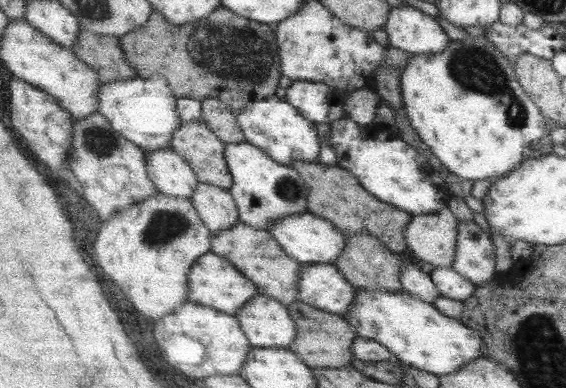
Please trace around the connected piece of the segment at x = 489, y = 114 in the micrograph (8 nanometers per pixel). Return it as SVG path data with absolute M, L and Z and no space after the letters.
M486 36L466 37L464 41L452 41L447 50L435 54L413 54L411 61L408 62L406 69L401 73L401 88L403 93L403 107L405 113L413 126L413 129L419 134L421 140L429 147L432 153L441 160L441 162L460 179L466 181L478 181L496 177L504 179L506 175L510 175L511 171L518 167L522 161L524 151L533 143L542 139L548 131L546 124L546 116L541 109L536 105L535 100L524 91L522 84L518 81L515 72L515 64L507 55L494 47Z

